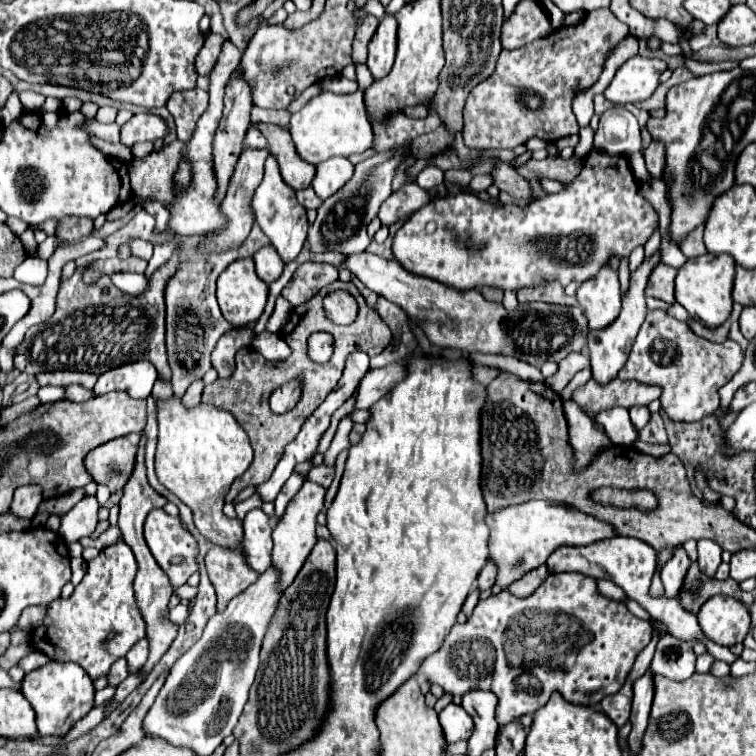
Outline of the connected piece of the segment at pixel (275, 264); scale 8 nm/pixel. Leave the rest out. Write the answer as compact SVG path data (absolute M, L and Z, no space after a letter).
M266 246L262 250L258 250L254 256L252 256L254 264L256 264L256 274L266 282L274 282L280 278L282 270L284 270L284 262L278 258L278 252L272 248L272 246Z

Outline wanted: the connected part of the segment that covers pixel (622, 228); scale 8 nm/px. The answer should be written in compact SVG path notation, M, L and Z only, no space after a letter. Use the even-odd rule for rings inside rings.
M590 150L582 162L580 174L564 184L564 190L556 194L546 194L544 198L532 200L526 206L516 204L494 204L484 202L478 196L460 192L456 196L446 196L428 202L424 208L414 212L408 222L394 236L394 258L418 276L438 280L450 288L470 290L470 288L500 288L500 290L522 290L538 284L568 282L582 284L594 278L604 266L610 264L612 256L618 260L628 258L636 246L644 246L658 226L658 214L652 204L642 196L640 184L630 172L630 162L626 156L610 156L608 152Z

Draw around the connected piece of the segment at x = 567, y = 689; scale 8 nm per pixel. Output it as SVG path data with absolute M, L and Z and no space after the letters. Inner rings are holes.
M564 572L548 576L528 598L516 598L508 590L502 590L500 594L478 602L468 622L454 624L442 648L424 660L418 676L424 676L432 684L440 684L454 696L462 696L474 688L494 692L498 696L496 722L502 726L522 714L536 712L554 692L560 692L562 698L572 704L598 706L604 696L616 694L622 688L636 656L650 638L650 622L630 614L622 600L602 596L596 578L578 572Z

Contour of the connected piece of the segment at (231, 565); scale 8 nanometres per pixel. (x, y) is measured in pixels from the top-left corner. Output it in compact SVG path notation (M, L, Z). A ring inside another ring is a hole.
M214 546L206 554L206 570L218 596L218 612L222 612L234 596L242 594L258 578L256 572L252 572L244 562L238 548Z

